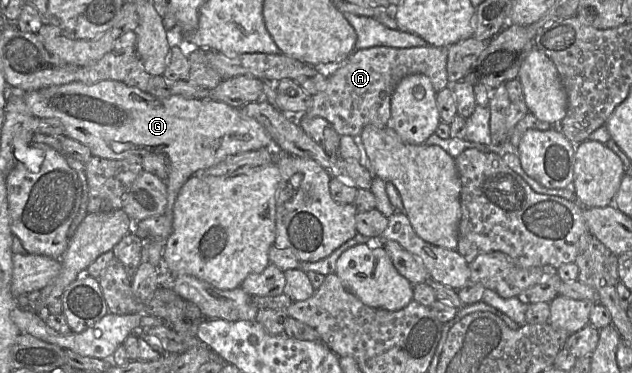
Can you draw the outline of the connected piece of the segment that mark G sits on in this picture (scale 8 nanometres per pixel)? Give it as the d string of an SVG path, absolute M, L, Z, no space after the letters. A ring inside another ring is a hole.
M104 80L93 84L85 84L82 82L71 82L64 85L56 85L50 86L47 88L35 90L35 91L28 91L22 92L21 97L23 98L24 103L27 105L33 116L37 118L58 118L63 126L64 126L64 135L74 140L77 140L87 146L92 156L97 156L105 159L124 159L130 155L140 155L144 156L146 154L155 153L155 154L165 154L169 158L169 175L166 182L167 185L167 206L165 210L165 217L166 217L166 227L164 232L159 238L152 238L152 239L145 239L143 241L142 246L142 262L147 261L156 267L160 260L163 257L163 252L166 246L167 238L172 231L172 223L173 223L173 208L178 197L178 194L182 187L184 186L185 182L195 174L198 170L204 170L210 168L214 165L217 165L221 161L225 160L227 157L231 155L236 155L238 153L247 152L258 150L260 148L269 148L275 151L282 151L277 144L273 141L269 133L266 129L255 119L246 115L242 110L241 107L233 107L231 105L225 104L223 102L214 101L210 99L197 99L197 98L186 98L183 96L170 96L170 97L157 97L146 92L143 92L135 87L129 87L125 85L123 82L114 81L114 80Z

